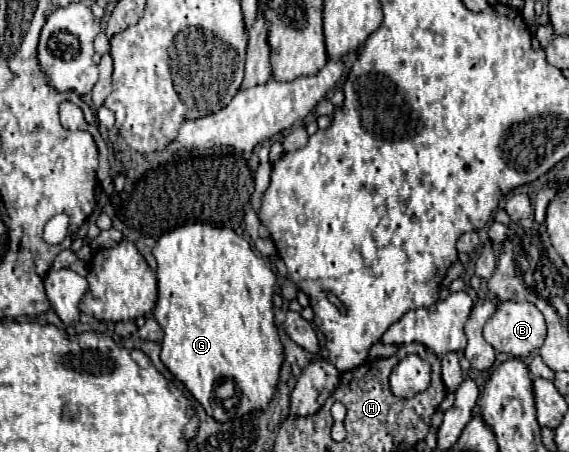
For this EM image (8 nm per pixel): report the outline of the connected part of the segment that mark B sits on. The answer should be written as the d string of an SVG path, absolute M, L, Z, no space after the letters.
M502 302L484 326L484 338L494 346L496 352L506 352L508 356L526 356L538 350L546 338L546 322L542 312L530 302Z

